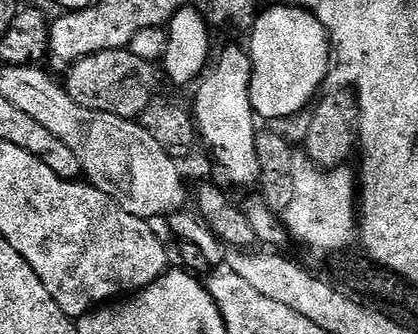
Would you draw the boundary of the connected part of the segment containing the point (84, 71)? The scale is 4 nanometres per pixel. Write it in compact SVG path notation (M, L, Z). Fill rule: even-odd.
M124 48L104 50L71 64L65 73L66 93L80 106L104 114L116 114L125 120L141 117L142 111L155 103L160 72L151 61L136 58ZM156 68L156 69L154 69Z

